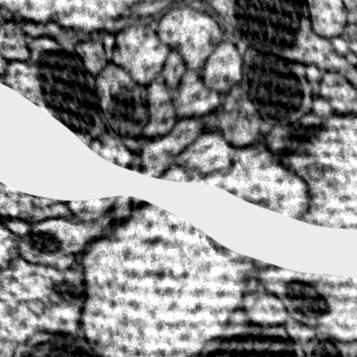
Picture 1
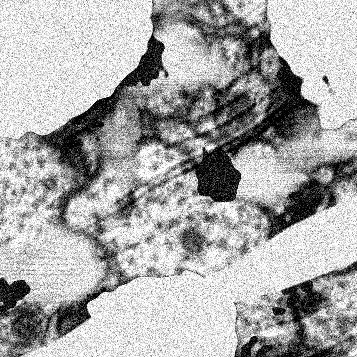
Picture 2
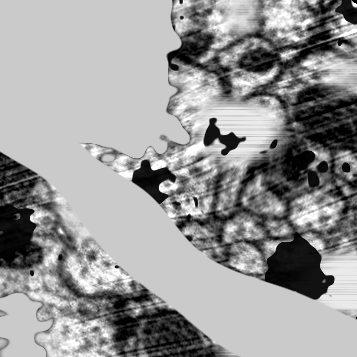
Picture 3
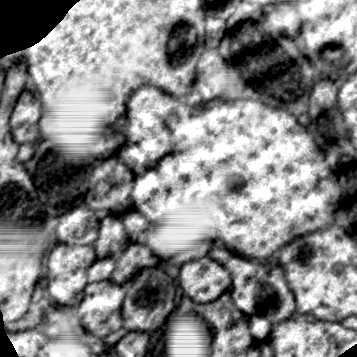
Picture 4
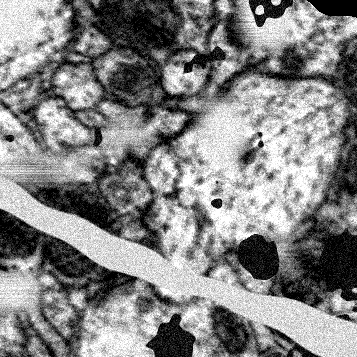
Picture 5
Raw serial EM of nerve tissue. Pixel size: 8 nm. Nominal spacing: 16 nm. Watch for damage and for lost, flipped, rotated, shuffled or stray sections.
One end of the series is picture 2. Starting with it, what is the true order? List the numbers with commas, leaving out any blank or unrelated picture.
2, 4, 5, 1, 3

